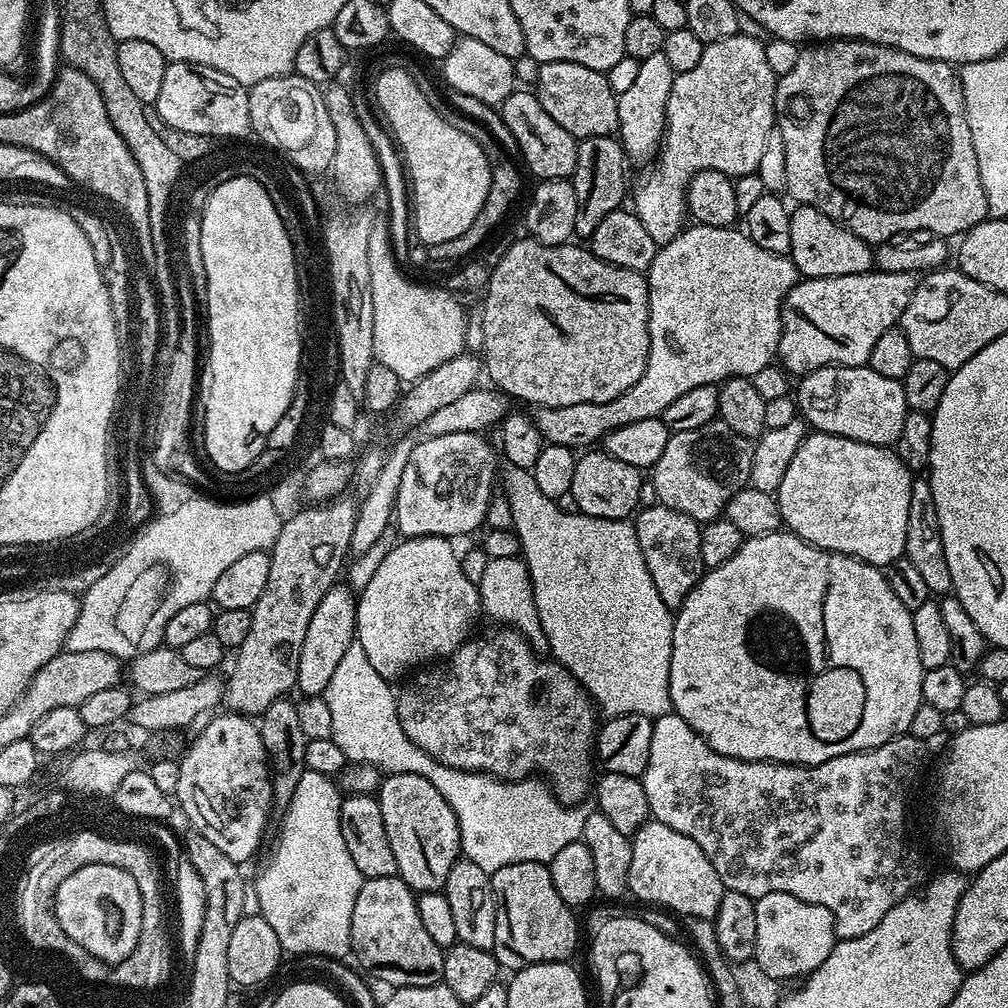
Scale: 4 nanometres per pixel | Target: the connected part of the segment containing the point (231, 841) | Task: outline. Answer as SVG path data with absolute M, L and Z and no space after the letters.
M225 711L223 715L213 715L213 720L197 734L196 741L185 750L184 757L179 757L180 773L174 796L178 801L179 811L181 808L188 819L187 823L202 834L202 838L214 842L214 846L218 846L218 850L222 850L226 858L245 862L244 860L250 859L259 850L260 839L268 828L268 815L274 812L273 771L257 721L238 712Z

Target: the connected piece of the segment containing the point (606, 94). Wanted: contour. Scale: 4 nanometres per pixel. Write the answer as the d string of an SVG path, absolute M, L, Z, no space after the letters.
M574 62L541 64L534 91L542 102L542 110L577 141L591 136L610 136L618 129L618 93L610 90L605 73L590 70L590 66L578 66Z

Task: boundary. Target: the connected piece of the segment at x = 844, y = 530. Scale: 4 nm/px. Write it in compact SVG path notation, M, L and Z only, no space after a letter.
M813 431L805 435L798 454L790 461L782 486L774 494L780 507L783 527L815 548L841 552L865 560L878 569L901 559L906 546L906 518L910 515L910 486L914 474L896 456L891 447L867 444L829 432Z

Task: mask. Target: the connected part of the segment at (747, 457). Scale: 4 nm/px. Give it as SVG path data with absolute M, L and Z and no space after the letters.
M719 418L706 426L698 426L698 430L671 433L662 458L650 469L650 488L652 484L655 499L670 506L670 510L690 514L690 518L701 522L717 519L730 498L734 498L738 490L749 487L753 447L753 441L734 434Z

